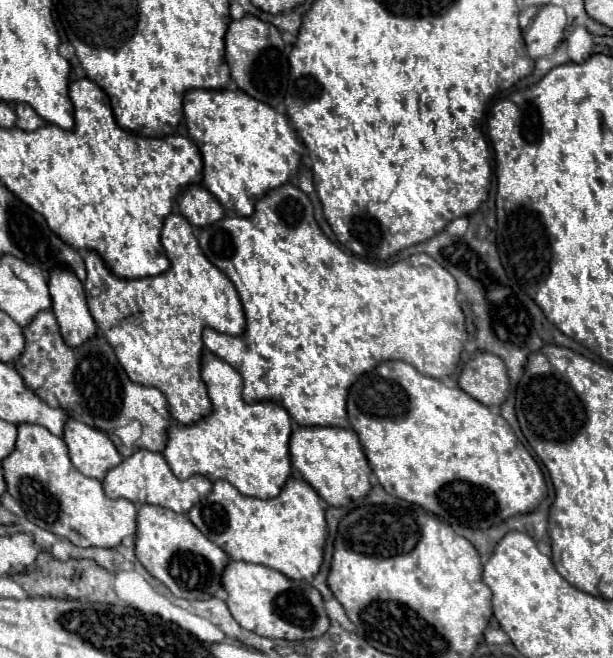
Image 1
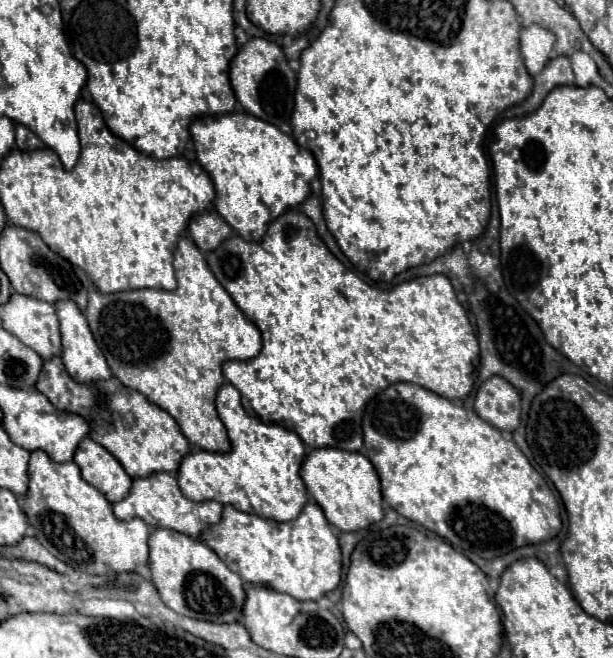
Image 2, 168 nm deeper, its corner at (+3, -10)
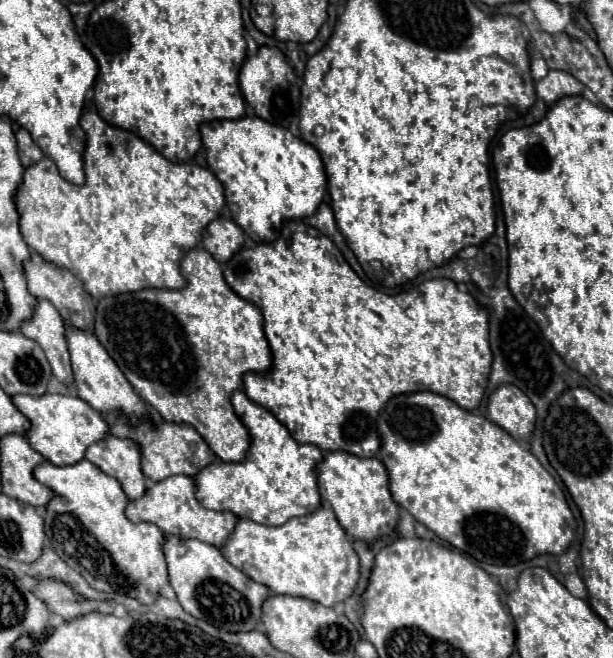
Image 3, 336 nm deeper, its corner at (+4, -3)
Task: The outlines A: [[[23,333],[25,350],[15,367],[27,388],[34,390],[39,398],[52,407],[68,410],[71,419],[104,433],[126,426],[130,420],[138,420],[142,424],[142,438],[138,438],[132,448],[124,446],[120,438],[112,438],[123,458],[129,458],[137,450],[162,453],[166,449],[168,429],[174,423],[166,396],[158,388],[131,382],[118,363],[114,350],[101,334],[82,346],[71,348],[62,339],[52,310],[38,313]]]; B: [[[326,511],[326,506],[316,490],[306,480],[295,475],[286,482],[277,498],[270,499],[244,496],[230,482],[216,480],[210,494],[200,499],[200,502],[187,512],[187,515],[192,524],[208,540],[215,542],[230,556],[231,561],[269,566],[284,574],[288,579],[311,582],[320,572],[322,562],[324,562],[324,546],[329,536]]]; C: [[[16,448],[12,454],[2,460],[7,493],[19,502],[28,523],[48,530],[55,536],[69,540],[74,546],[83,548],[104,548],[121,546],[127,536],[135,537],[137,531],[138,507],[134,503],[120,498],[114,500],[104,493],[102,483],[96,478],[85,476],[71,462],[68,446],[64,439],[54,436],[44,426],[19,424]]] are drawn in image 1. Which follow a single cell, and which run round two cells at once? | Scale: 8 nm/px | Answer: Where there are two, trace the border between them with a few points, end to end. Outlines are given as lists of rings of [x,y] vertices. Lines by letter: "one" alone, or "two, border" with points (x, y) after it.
A: one
B: one
C: one

